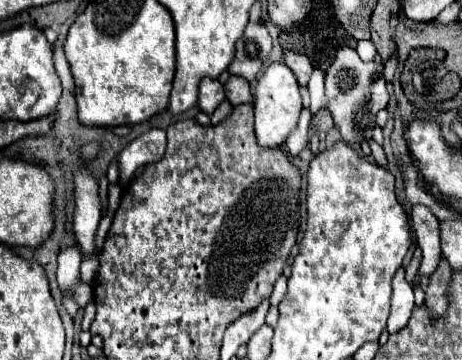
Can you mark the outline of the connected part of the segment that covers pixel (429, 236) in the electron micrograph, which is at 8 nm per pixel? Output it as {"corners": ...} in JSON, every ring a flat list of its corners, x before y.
{"corners":[[414,205,412,213,410,213,410,225,416,235,418,247,422,249,422,265,420,265,420,273,416,279,416,283,418,283,420,277,430,275,434,271,434,267,438,265,438,261,442,259,440,229,438,229,440,223,426,205]]}

